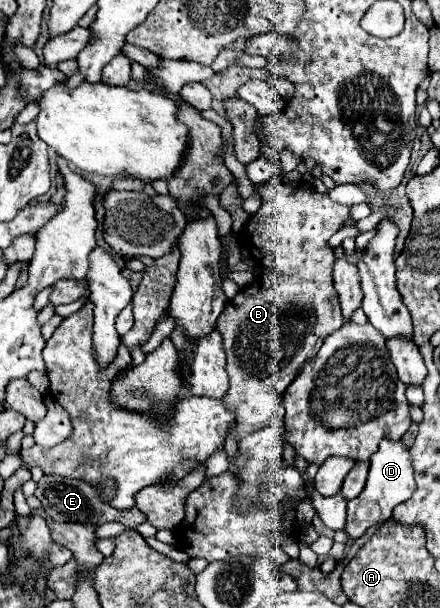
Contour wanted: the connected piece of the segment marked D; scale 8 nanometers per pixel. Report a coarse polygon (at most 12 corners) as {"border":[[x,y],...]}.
{"border":[[385,438],[363,492],[347,502],[359,538],[391,518],[417,484],[411,448]]}

